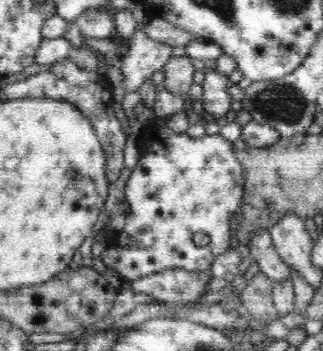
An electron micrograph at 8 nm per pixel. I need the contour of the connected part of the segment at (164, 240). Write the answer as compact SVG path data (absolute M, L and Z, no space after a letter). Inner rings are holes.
M155 118L144 125L139 134L137 149L140 154L125 187L129 213L123 229L109 238L101 260L119 276L131 282L145 279L167 269L185 268L197 271L207 269L217 256L235 244L234 225L236 213L243 204L243 165L237 159L232 142L218 134L204 134L192 139L187 133L175 133L169 125L159 125ZM203 232L209 236L206 246L193 243L193 236Z

